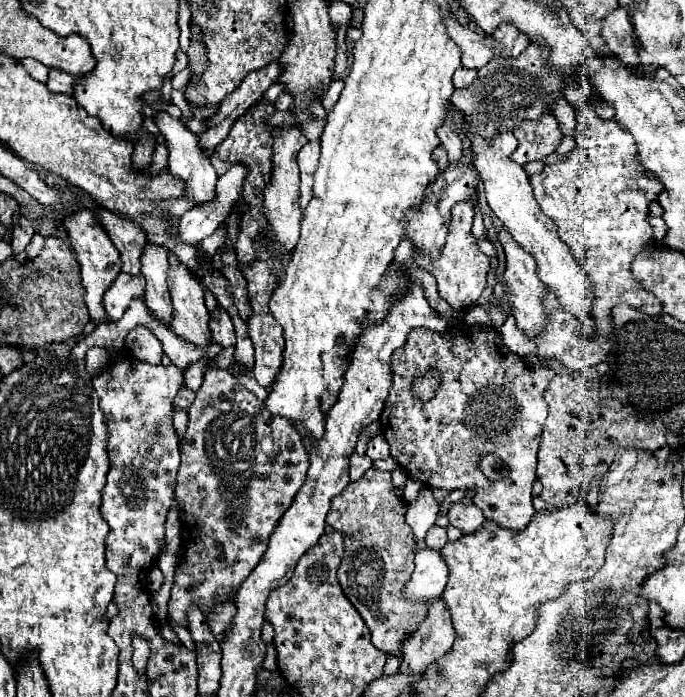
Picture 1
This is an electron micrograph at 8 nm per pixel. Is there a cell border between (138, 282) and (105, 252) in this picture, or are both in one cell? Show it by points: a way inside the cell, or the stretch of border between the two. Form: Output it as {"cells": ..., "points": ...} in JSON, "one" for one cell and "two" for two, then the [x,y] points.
{"cells":"two","points":[[107,322],[107,317],[105,316],[105,309],[103,306],[103,296],[104,293],[111,287],[111,284],[117,279],[117,276],[122,271]]}

